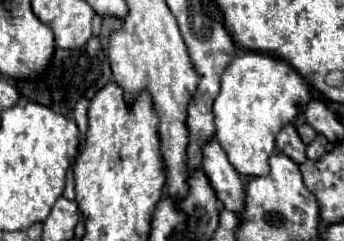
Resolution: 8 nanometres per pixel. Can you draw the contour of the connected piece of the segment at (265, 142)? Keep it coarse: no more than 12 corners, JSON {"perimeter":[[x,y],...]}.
{"perimeter":[[245,51],[213,103],[241,175],[267,175],[277,133],[315,95],[287,61]]}

